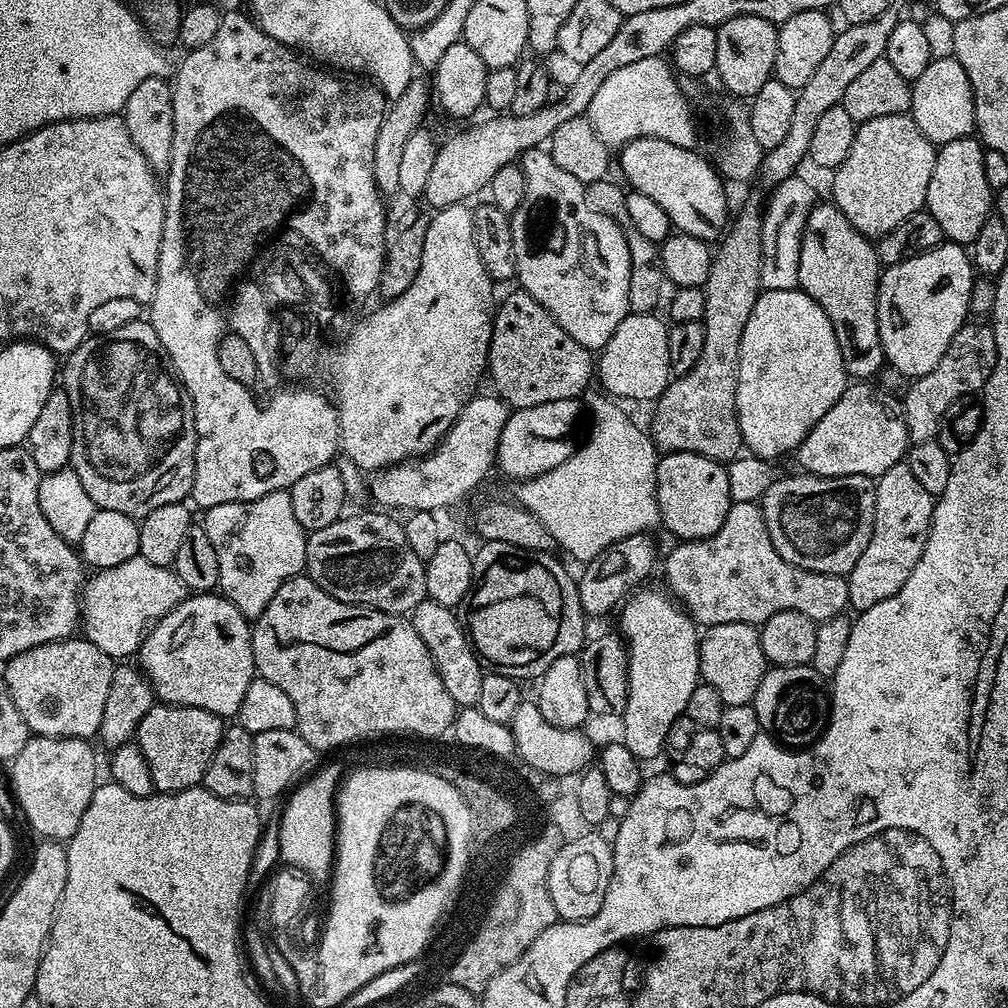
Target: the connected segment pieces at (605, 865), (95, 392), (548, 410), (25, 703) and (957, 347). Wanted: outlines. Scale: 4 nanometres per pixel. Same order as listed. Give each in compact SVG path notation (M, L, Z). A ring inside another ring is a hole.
M585 834L567 841L560 847L558 854L554 854L548 875L550 902L554 902L557 917L564 922L594 918L594 914L602 910L602 898L606 898L606 890L613 874L612 846L602 842L598 834Z
M141 318L126 326L121 326L119 330L114 330L105 336L89 335L88 339L83 340L73 352L67 353L65 360L68 361L65 364L63 361L62 364L62 387L64 393L70 398L70 414L72 415L72 458L70 466L78 474L78 479L82 481L86 494L90 494L90 498L96 503L97 509L118 510L118 514L126 514L139 522L143 520L146 514L150 514L150 510L158 510L158 506L187 501L194 478L196 429L191 426L186 427L186 400L182 395L181 385L174 379L173 373L162 355L156 331L153 330L151 323L147 319Z
M559 400L542 402L542 406L530 406L513 411L508 417L506 426L502 426L502 436L498 438L494 463L498 472L500 468L502 475L509 476L510 479L516 480L515 482L523 482L554 470L554 466L562 466L562 462L566 462L566 458L570 458L574 450L572 431L576 428L576 406L578 406L576 400Z
M73 638L34 646L18 654L3 665L2 679L29 733L91 741L100 731L113 667L112 657L102 654L87 638Z
M965 322L958 330L958 334L954 334L954 342L946 346L946 354L942 354L938 366L934 366L930 374L915 377L903 393L902 411L909 441L917 444L935 440L938 426L953 411L952 403L955 400L960 400L963 396L972 396L975 392L976 395L983 393L984 383L994 370L995 361L996 339L992 333L991 323Z

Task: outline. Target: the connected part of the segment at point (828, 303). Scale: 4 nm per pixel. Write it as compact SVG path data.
M831 202L817 203L809 210L804 226L804 236L801 238L801 254L798 258L799 287L822 310L826 310L826 318L834 326L834 334L838 338L838 346L842 350L844 370L856 382L865 382L877 375L885 367L886 361L882 350L882 338L878 334L878 306L876 295L880 285L882 265L876 257L876 245L854 226L836 209Z

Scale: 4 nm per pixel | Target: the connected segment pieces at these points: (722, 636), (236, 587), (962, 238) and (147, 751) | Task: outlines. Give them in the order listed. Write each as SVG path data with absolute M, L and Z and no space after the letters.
M722 622L703 629L700 638L700 678L714 686L724 707L751 704L769 670L768 659L762 654L760 629L746 622Z
M290 491L271 492L246 502L214 506L203 513L206 538L218 554L219 591L249 618L255 618L270 606L270 598L286 581L305 571L308 538L304 527L294 518Z
M971 135L939 145L936 153L934 174L930 174L930 186L926 186L924 208L953 244L971 245L972 240L978 238L978 230L982 230L982 222L993 215L994 189L986 182L985 151L985 145Z
M163 702L153 703L142 722L138 722L134 737L134 743L140 748L150 772L153 789L161 793L181 792L197 787L204 779L206 766L210 766L210 758L218 748L225 727L225 721L210 710Z

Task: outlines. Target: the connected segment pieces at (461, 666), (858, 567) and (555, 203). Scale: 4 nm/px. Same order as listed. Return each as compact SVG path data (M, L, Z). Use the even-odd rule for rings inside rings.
M425 598L410 613L410 619L414 630L418 630L418 638L422 638L426 650L432 655L434 666L442 678L442 686L446 686L446 694L450 694L450 698L460 708L475 706L478 694L482 691L482 678L486 672L480 663L480 657L468 642L468 635L460 625L459 615L453 609Z
M908 463L890 466L890 470L875 481L875 486L876 513L870 542L866 542L862 558L854 562L854 570L850 570L846 577L848 602L853 609L856 607L857 613L878 606L878 602L886 602L886 598L898 594L902 586L906 586L906 578L910 578L914 566L918 566L918 558L922 558L932 525L934 498L914 479Z
M543 147L531 148L519 157L518 167L526 178L526 194L522 198L522 206L518 206L518 210L511 213L510 216L512 241L514 242L512 257L516 260L515 279L520 280L519 287L523 291L529 292L556 319L558 326L562 326L562 330L566 330L566 334L570 334L570 338L574 338L574 342L578 342L589 350L599 350L604 347L604 343L614 334L614 330L618 330L618 326L630 314L628 307L628 299L630 298L630 250L626 246L624 231L609 216L604 216L592 209L590 202L586 202L586 194L584 193L586 185L578 182L578 178L574 178L574 174L566 174L566 170L562 170L562 166L558 166L558 162L554 162L551 151L545 150Z

